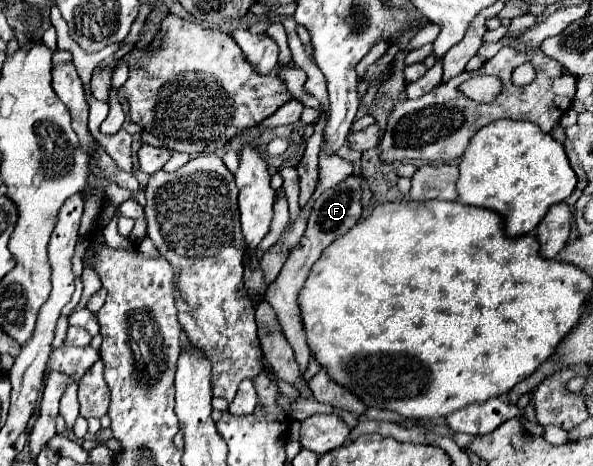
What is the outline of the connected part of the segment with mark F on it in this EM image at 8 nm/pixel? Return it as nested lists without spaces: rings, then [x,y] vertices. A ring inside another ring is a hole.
[[[351,174],[347,178],[347,182],[343,180],[341,184],[337,184],[335,188],[329,188],[325,190],[317,200],[315,200],[315,206],[313,206],[313,212],[309,216],[309,222],[307,222],[307,230],[301,238],[301,242],[291,250],[289,258],[285,260],[279,276],[267,286],[267,302],[273,306],[273,310],[277,312],[279,316],[279,322],[283,326],[283,332],[285,332],[285,338],[287,342],[291,344],[293,352],[295,352],[295,360],[301,368],[301,376],[307,372],[307,362],[311,358],[311,350],[307,346],[307,338],[305,338],[305,326],[303,326],[303,320],[301,320],[301,310],[299,310],[299,302],[297,302],[297,296],[311,272],[311,266],[315,264],[315,260],[321,256],[321,252],[331,244],[335,242],[339,236],[347,234],[361,218],[361,186],[359,186],[359,174]]]

